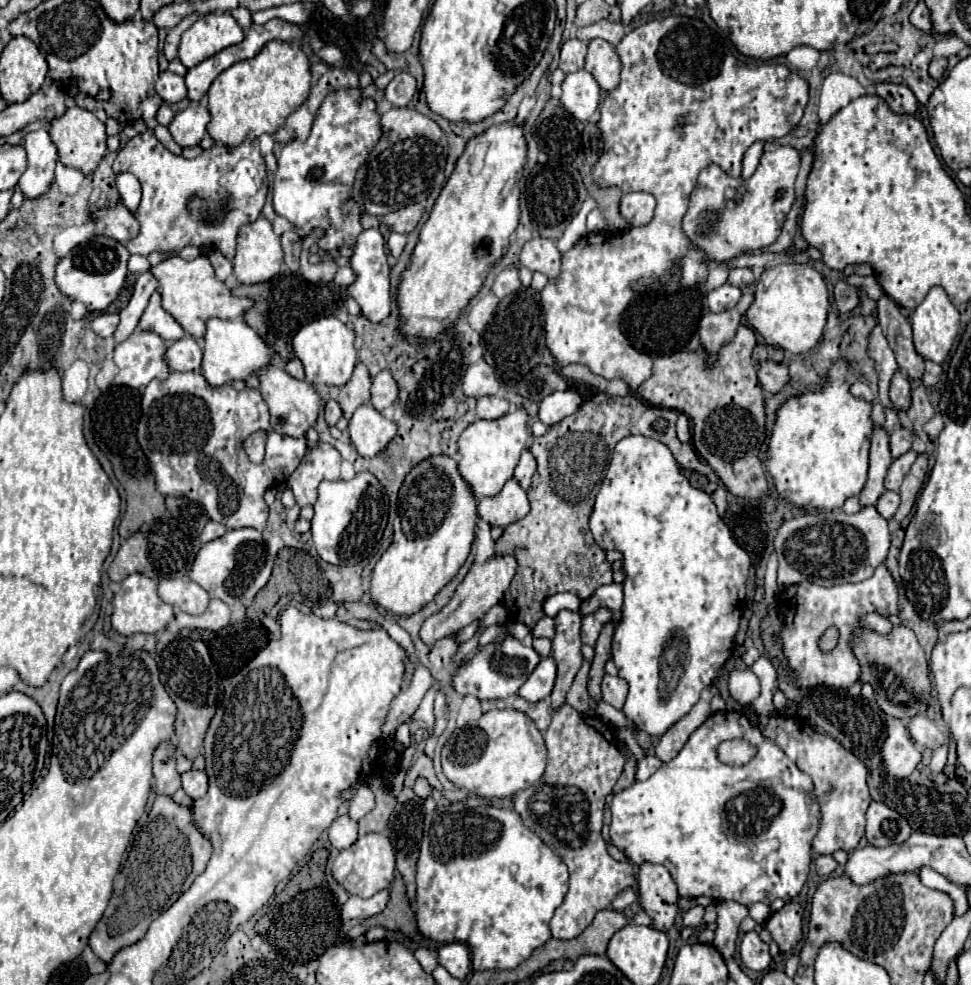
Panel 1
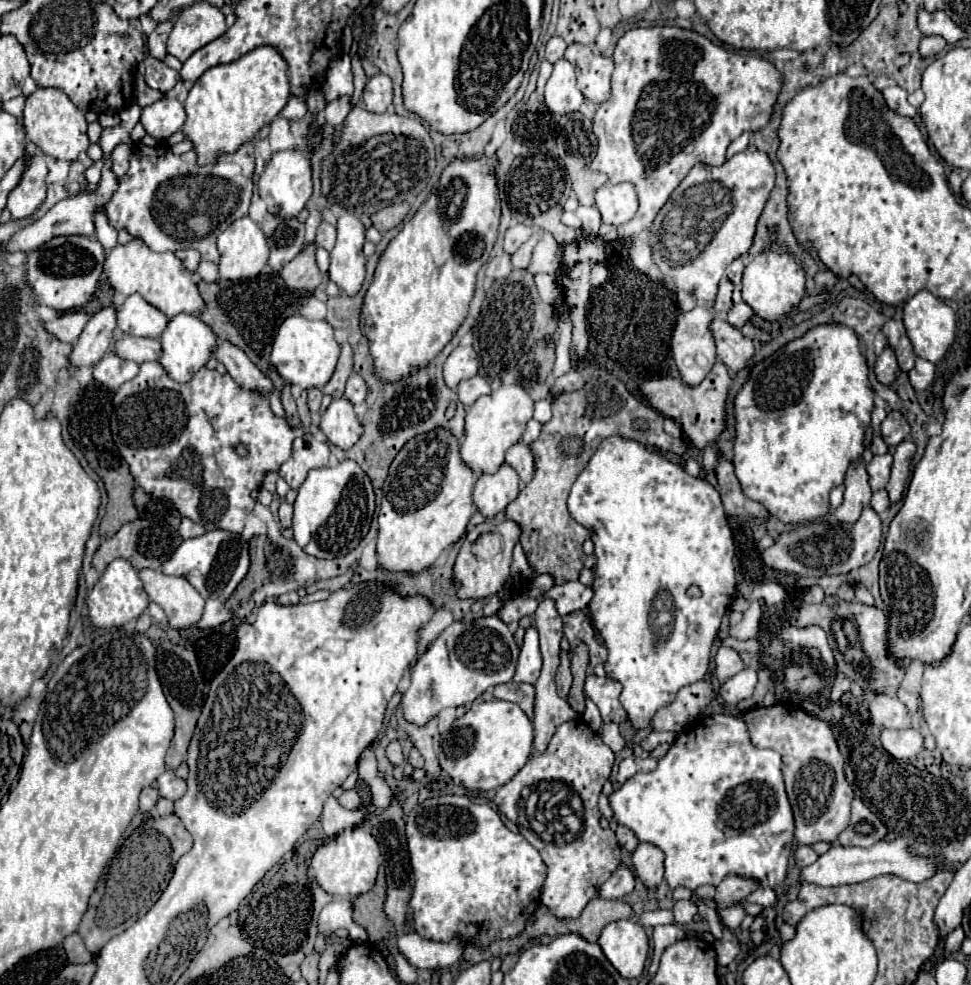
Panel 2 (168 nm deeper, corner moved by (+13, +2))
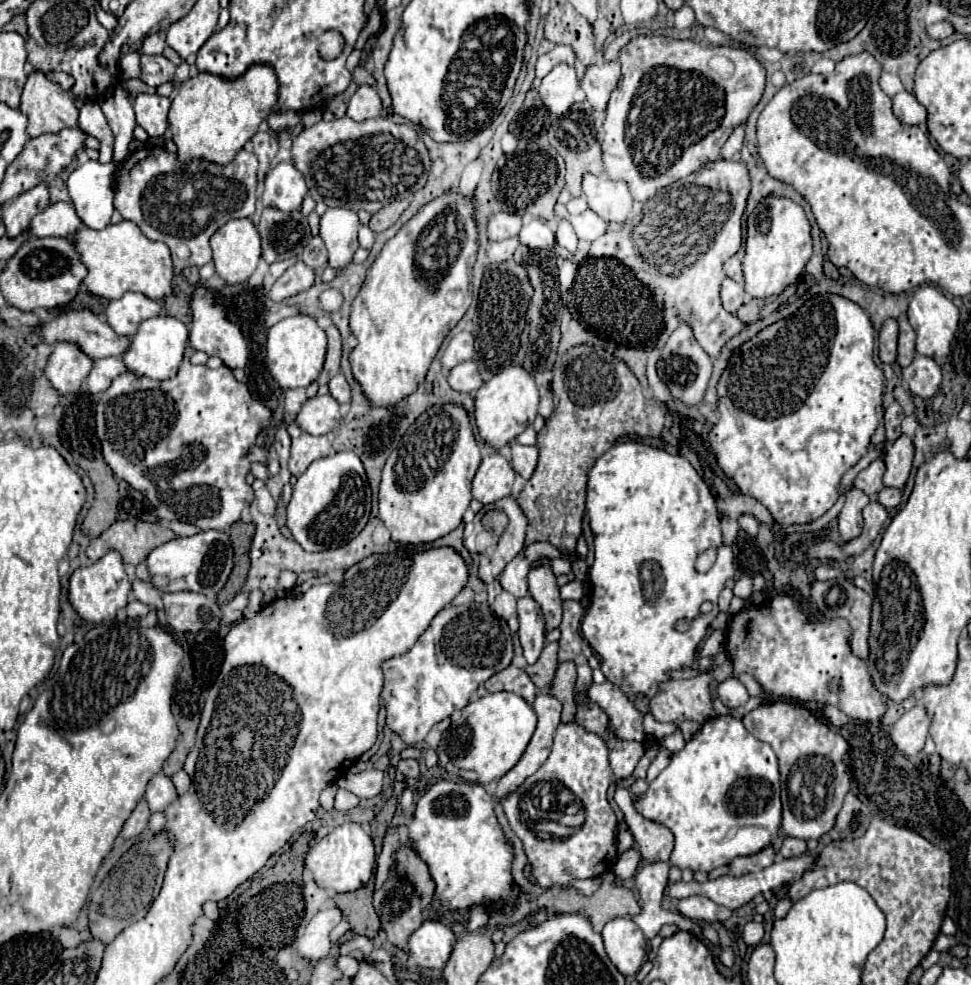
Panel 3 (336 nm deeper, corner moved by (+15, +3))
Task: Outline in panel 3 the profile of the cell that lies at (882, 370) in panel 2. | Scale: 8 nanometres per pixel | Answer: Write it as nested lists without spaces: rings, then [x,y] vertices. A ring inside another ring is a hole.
[[[887,320],[879,332],[879,360],[893,364],[897,358],[897,320]]]

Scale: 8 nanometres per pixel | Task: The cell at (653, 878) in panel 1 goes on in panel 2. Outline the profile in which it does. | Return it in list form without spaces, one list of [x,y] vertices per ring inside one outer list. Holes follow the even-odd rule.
[[[639,843],[639,847],[633,851],[633,867],[635,875],[647,885],[657,887],[663,879],[663,851],[653,843]]]

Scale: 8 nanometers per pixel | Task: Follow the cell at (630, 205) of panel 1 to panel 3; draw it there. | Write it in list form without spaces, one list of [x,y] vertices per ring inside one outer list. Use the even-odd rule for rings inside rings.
[[[605,174],[583,176],[583,192],[589,208],[607,222],[623,224],[633,208],[633,196],[625,182],[609,180]]]

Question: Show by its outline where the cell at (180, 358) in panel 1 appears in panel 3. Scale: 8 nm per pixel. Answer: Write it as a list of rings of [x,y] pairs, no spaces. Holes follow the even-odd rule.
[[[71,310],[71,312],[55,316],[53,320],[45,322],[41,326],[41,338],[49,344],[53,344],[55,340],[75,342],[93,360],[101,360],[101,358],[107,358],[107,356],[121,356],[121,354],[125,354],[125,346],[129,346],[127,336],[119,336],[107,322],[101,322],[89,310]]]

